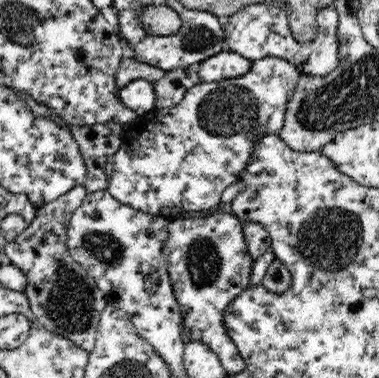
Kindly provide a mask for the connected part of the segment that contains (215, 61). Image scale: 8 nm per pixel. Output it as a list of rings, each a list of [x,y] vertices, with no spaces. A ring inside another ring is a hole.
[[[220,51],[218,54],[199,63],[198,77],[202,83],[218,82],[224,79],[238,78],[252,70],[253,61],[232,51]]]

